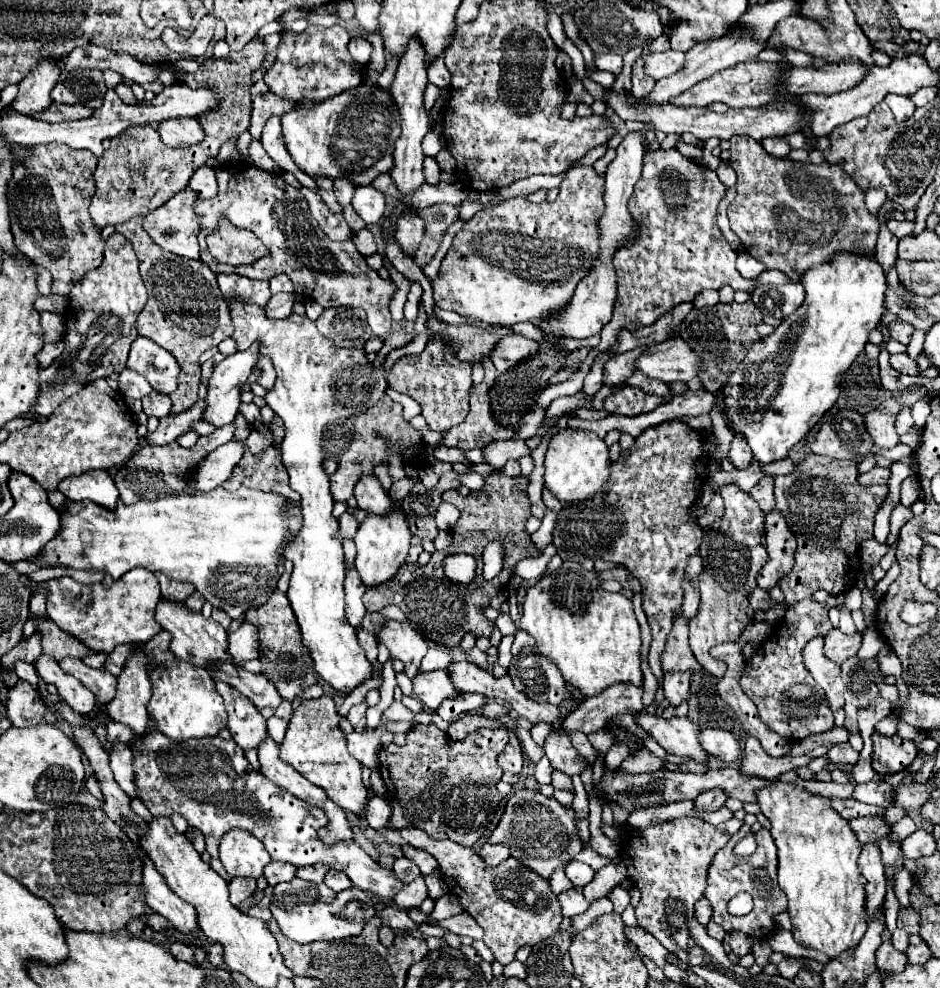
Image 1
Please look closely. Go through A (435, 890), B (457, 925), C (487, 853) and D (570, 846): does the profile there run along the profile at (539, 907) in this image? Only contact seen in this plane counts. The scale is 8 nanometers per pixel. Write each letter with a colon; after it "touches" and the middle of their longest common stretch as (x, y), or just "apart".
A: touches (444, 882)
B: touches (477, 921)
C: touches (487, 864)
D: touches (528, 867)

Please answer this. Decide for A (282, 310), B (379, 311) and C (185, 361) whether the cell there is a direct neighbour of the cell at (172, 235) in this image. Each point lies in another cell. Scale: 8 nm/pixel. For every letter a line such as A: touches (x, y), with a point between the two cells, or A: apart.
A: apart
B: touches (199, 226)
C: touches (160, 246)

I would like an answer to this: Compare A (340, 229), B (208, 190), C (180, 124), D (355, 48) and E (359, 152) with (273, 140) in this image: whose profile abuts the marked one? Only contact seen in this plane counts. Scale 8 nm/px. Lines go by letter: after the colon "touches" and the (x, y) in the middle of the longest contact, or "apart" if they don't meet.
A: touches (310, 189)
B: apart
C: apart
D: apart
E: touches (290, 153)

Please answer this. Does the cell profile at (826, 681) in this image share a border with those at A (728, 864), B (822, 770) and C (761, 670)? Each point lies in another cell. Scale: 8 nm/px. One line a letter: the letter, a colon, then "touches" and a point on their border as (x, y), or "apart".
A: apart
B: apart
C: touches (802, 658)

